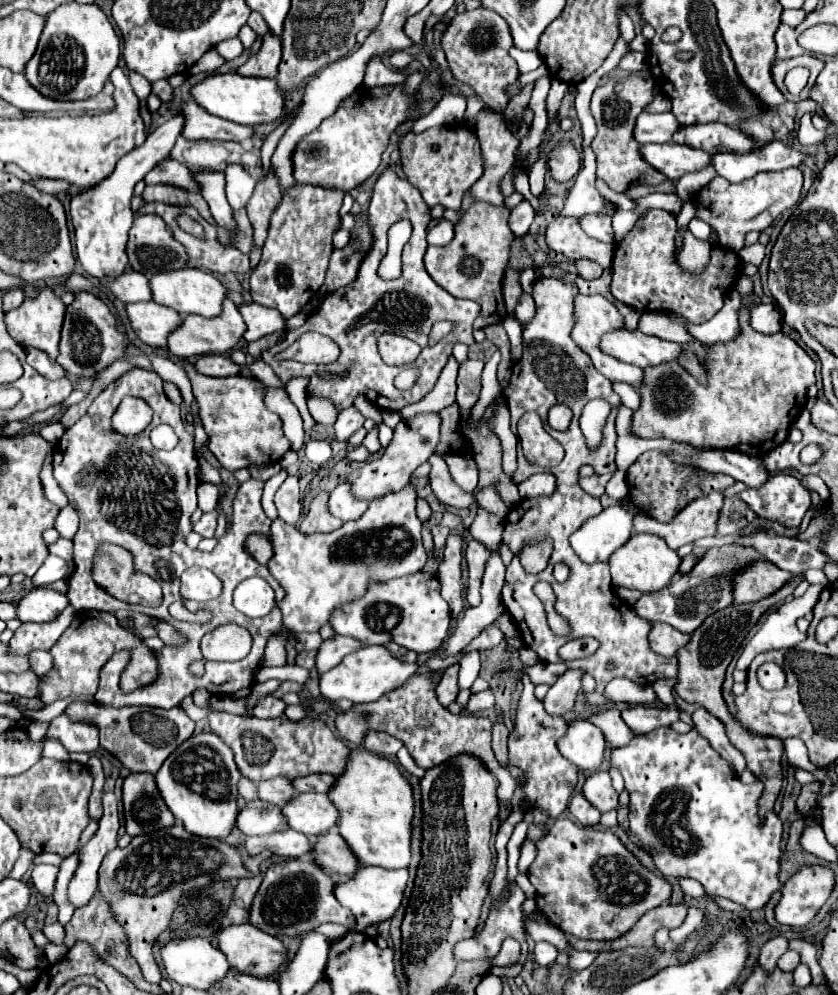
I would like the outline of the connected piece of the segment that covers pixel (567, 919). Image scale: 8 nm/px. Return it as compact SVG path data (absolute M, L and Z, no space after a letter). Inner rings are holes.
M565 818L555 820L547 836L537 842L537 858L529 866L527 876L537 890L535 894L537 908L547 918L547 922L583 940L599 940L599 942L617 940L625 932L629 932L647 910L657 908L671 898L671 884L663 876L657 876L655 872L647 870L623 846L623 842L617 838L615 832L593 830Z

